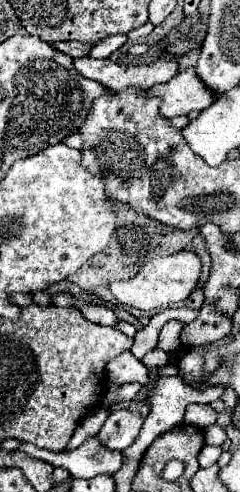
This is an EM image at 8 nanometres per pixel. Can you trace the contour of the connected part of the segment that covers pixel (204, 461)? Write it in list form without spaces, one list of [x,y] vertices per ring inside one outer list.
[[[205,445],[198,456],[198,463],[200,467],[207,468],[211,467],[211,465],[216,464],[221,453],[221,447]]]

